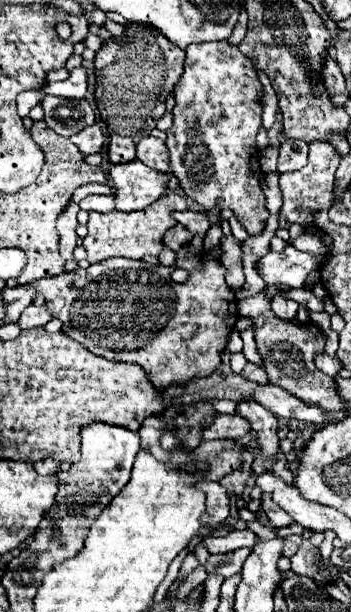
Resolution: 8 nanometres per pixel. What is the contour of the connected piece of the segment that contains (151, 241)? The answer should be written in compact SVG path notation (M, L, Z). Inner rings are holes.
M167 192L159 200L155 200L155 204L139 212L119 212L119 210L113 210L109 214L89 212L89 222L87 222L89 234L83 240L83 246L87 250L87 260L95 264L111 256L123 256L123 258L135 258L135 260L141 260L147 254L159 256L165 248L163 244L165 232L177 224L177 220L171 214L175 210L181 212L185 208L187 208L187 200L183 196L175 192Z

